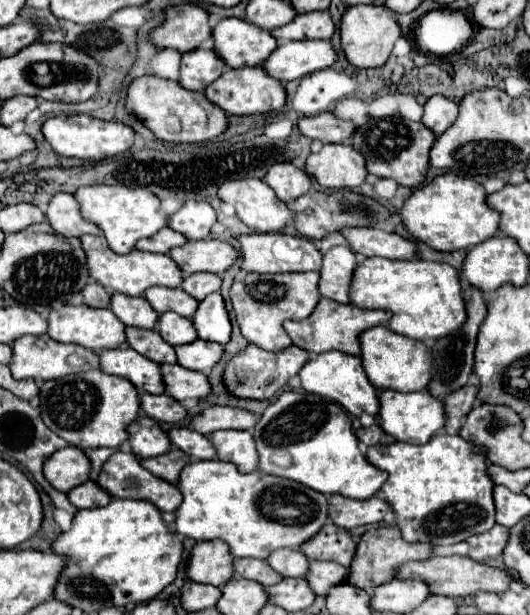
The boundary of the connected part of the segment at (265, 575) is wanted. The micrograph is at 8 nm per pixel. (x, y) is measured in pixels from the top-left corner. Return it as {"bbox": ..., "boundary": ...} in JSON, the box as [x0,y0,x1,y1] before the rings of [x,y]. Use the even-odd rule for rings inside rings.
{"bbox":[236,558,284,586],"boundary":[[[238,558],[236,564],[236,574],[248,580],[256,580],[264,586],[272,586],[278,584],[284,576],[280,576],[276,570],[270,568],[270,564],[266,560],[256,560],[256,558]]]}

